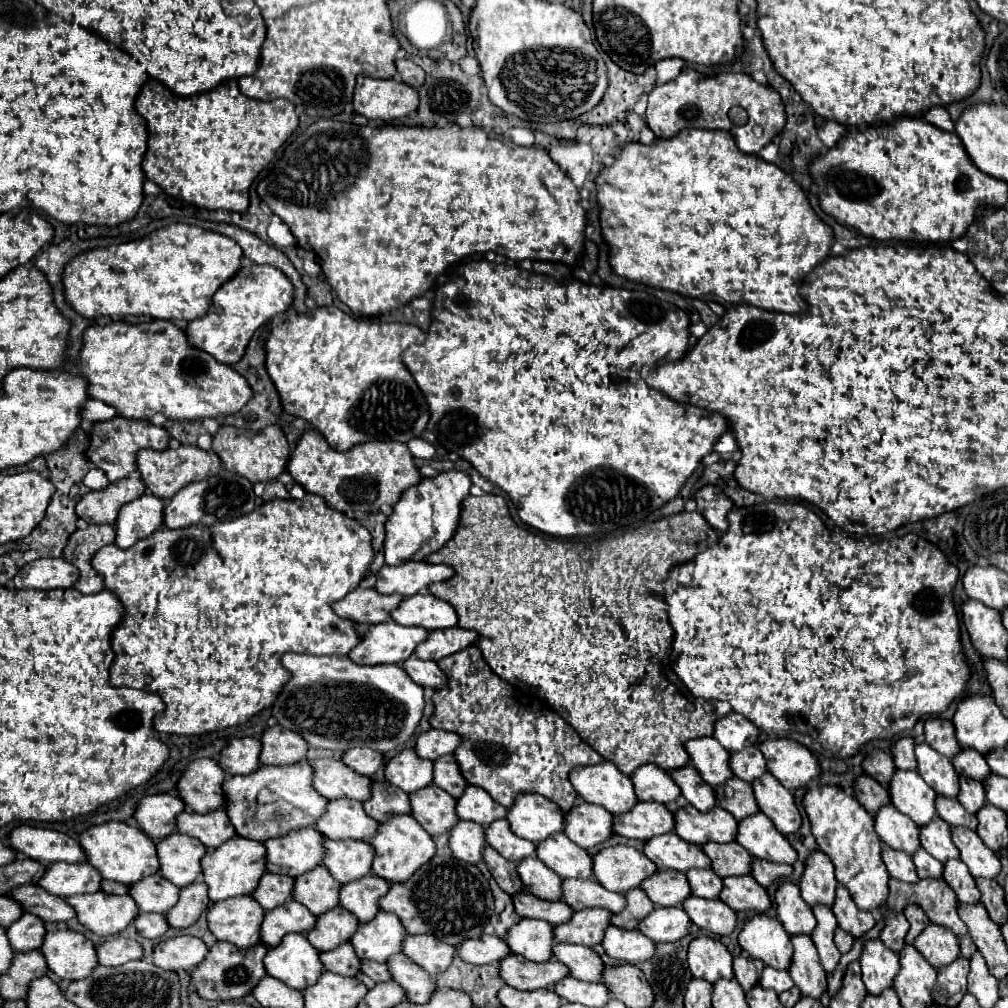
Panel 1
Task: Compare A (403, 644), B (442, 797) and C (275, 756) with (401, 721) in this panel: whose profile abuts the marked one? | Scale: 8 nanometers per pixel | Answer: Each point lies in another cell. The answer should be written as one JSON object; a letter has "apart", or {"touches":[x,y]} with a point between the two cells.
{"A":{"touches":[372,665]},"B":"apart","C":{"touches":[295,731]}}

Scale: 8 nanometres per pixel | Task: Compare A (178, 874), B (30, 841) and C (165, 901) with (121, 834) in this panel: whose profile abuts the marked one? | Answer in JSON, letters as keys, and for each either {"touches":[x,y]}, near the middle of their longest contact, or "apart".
{"A":{"touches":[157,856]},"B":{"touches":[83,849]},"C":{"touches":[144,877]}}

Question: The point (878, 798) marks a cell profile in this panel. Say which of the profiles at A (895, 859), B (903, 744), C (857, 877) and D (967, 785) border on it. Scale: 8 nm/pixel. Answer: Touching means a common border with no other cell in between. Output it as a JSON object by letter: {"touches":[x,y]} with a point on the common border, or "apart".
{"A":"apart","B":"apart","C":{"touches":[863,806]},"D":"apart"}

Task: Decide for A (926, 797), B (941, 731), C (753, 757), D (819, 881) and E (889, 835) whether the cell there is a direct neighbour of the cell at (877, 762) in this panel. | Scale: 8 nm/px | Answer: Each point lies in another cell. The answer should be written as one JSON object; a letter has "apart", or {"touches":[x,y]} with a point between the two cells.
{"A":{"touches":[892,777]},"B":"apart","C":"apart","D":"apart","E":"apart"}

